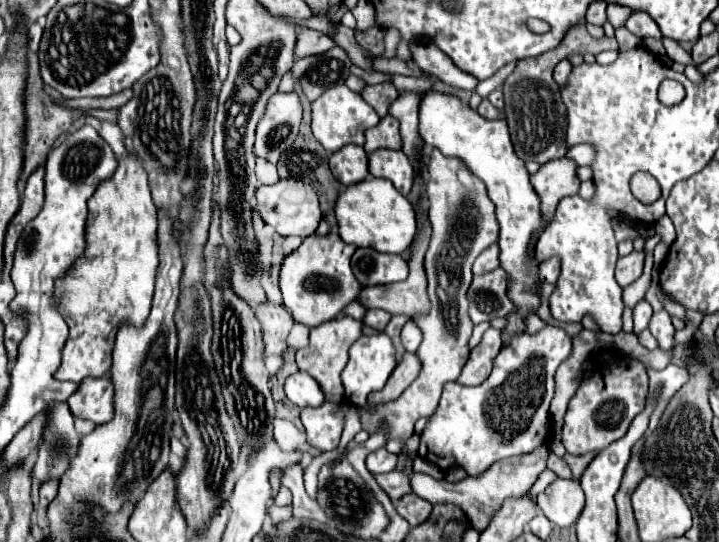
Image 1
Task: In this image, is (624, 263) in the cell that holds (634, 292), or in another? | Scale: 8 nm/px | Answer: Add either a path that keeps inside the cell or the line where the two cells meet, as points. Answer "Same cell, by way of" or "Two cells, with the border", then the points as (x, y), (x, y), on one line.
Two cells, with the border (623, 289), (641, 277), (646, 255)

